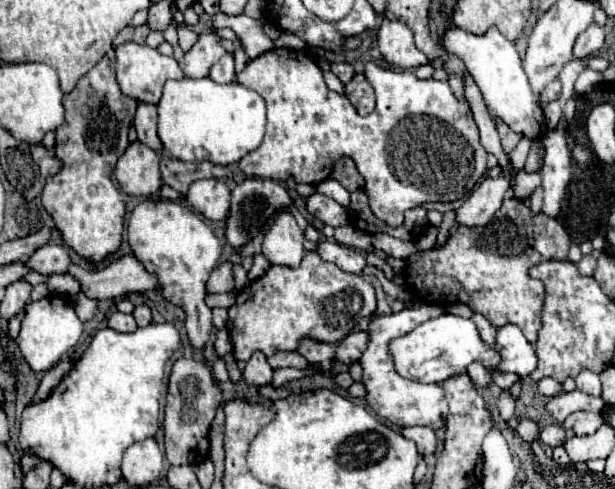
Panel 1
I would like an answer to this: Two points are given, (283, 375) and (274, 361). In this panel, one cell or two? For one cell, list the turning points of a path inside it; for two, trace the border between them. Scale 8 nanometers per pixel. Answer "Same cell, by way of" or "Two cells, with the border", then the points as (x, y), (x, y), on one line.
Two cells, with the border (273, 370), (279, 370), (280, 368), (303, 370), (309, 367)

